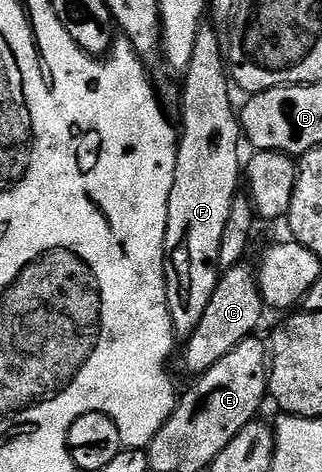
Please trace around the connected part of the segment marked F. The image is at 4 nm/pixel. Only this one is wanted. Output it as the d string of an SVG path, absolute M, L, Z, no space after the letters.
M203 25L198 28L196 45L192 49L191 63L185 69L184 78L186 84L180 87L180 108L182 107L182 127L180 123L180 138L178 141L178 156L176 157L176 177L172 185L172 193L168 197L168 225L166 226L166 240L164 241L164 253L166 254L166 304L172 317L175 336L179 340L189 339L190 334L200 325L200 317L204 317L204 309L208 309L208 301L212 301L212 293L216 293L216 285L220 278L220 268L218 258L220 257L220 243L223 240L224 227L228 222L229 210L232 209L232 203L236 195L239 194L240 176L244 171L244 163L240 158L238 160L238 139L243 138L242 128L240 126L239 116L236 114L236 103L230 100L231 84L228 82L228 63L224 58L224 43L218 40L218 35L209 25Z

